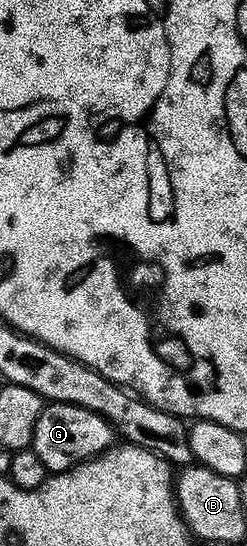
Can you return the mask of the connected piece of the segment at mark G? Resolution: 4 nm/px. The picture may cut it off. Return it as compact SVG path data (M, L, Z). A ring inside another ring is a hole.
M47 404L40 419L36 419L33 451L40 455L47 474L66 473L75 469L83 461L89 461L115 448L116 434L114 428L100 415L75 405Z

